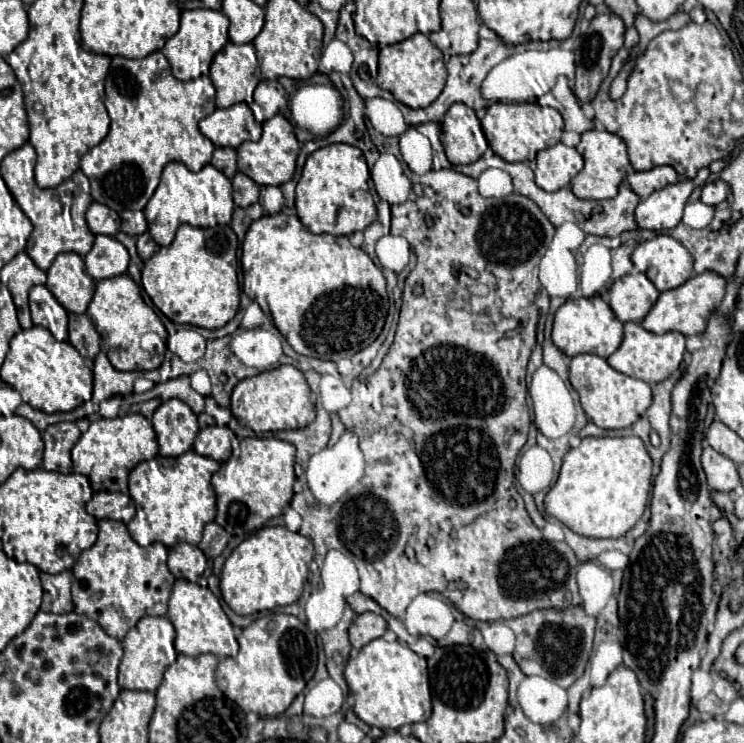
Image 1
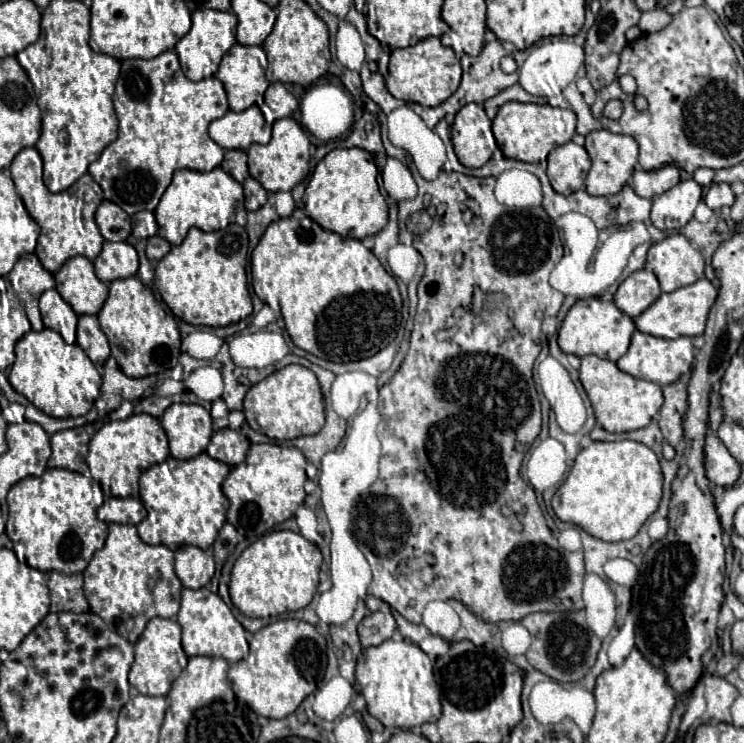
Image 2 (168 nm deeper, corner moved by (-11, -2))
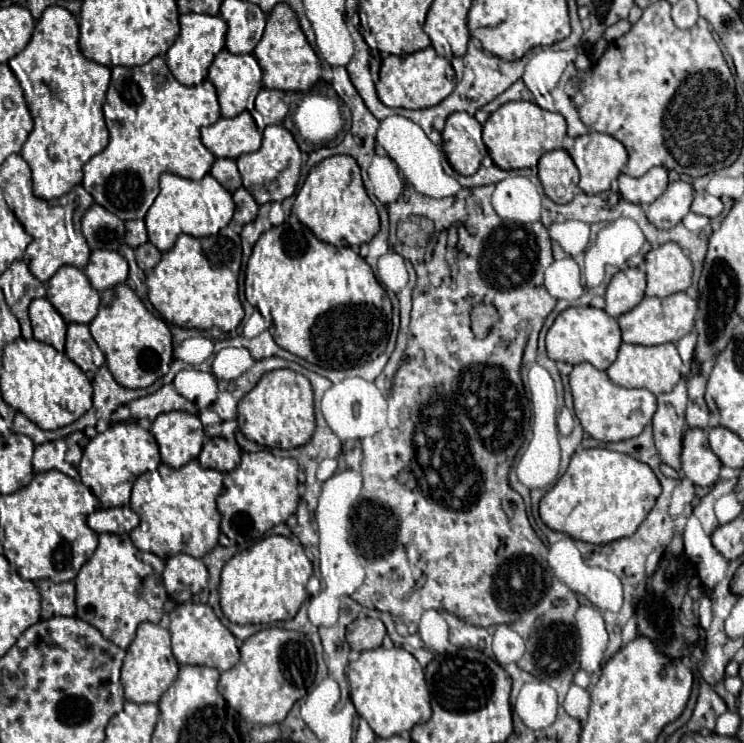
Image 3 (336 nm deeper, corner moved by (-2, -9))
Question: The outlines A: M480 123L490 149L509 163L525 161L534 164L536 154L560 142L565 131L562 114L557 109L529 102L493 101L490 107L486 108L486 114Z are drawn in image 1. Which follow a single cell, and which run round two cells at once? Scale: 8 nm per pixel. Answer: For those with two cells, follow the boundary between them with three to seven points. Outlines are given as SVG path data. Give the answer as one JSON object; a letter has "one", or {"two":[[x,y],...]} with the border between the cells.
{"A":"one"}

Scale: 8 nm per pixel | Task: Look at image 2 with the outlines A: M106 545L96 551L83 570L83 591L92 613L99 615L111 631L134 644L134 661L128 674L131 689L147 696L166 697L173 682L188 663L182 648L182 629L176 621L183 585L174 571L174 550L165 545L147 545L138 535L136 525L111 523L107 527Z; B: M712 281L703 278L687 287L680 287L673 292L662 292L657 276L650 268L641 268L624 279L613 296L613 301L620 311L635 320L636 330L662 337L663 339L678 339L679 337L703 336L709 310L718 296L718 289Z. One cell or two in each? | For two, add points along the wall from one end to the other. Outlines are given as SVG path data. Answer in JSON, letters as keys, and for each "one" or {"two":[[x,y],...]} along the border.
{"A":{"two":[[175,618],[161,616],[151,618],[136,638],[134,644]]},"B":{"two":[[662,292],[648,306],[634,319]]}}

